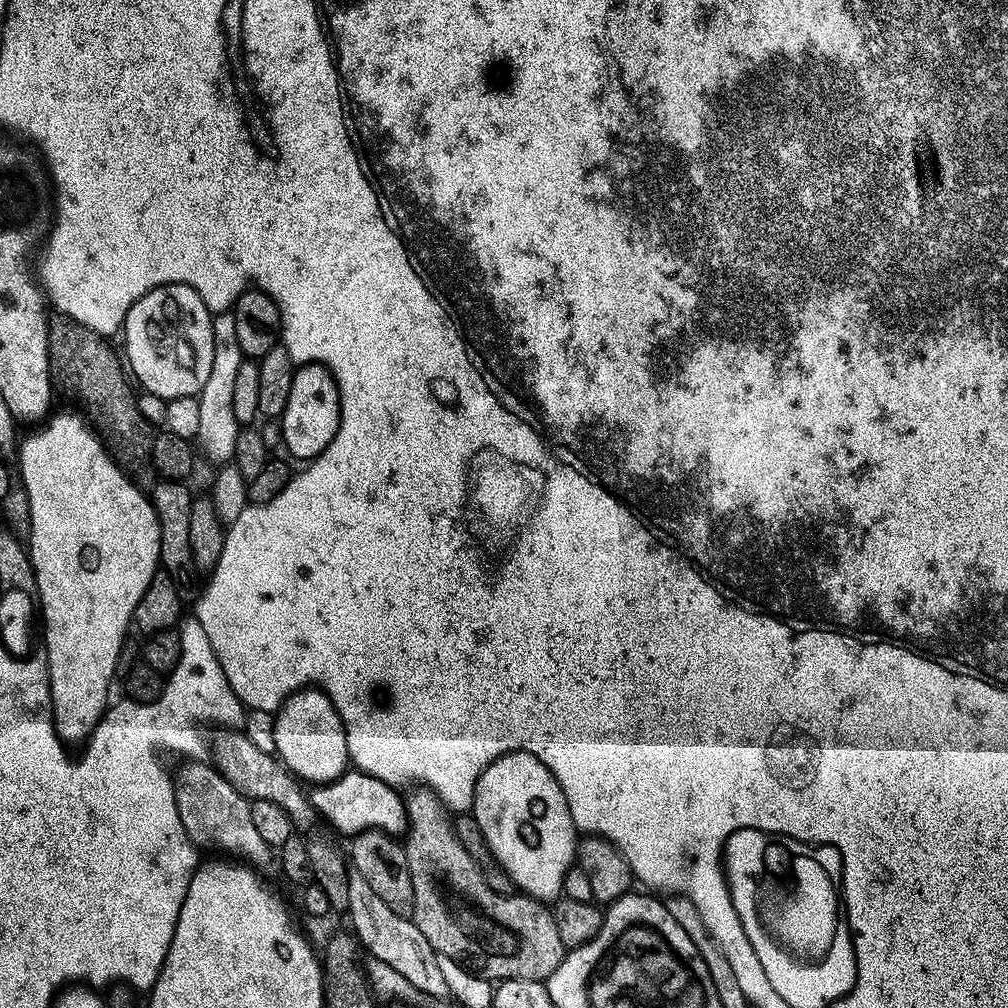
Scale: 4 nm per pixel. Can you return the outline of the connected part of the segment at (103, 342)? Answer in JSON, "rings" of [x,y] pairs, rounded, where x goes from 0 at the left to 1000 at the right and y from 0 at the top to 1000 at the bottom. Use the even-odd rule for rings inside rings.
{"rings":[[[57,313],[48,322],[50,369],[59,380],[61,377],[65,384],[71,385],[76,399],[84,405],[82,408],[90,424],[103,438],[107,451],[115,457],[124,472],[136,484],[150,486],[157,479],[155,463],[151,457],[153,422],[146,417],[145,409],[137,397],[131,394],[132,382],[121,364],[120,354],[117,349],[115,354],[114,347],[107,341],[110,340],[93,327],[81,323],[75,317],[68,317],[66,313]]]}

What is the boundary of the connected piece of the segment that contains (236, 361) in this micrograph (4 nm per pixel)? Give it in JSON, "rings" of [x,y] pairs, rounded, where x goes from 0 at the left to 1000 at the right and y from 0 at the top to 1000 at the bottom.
{"rings":[[[229,309],[217,311],[211,316],[212,327],[212,363],[208,363],[208,375],[200,378],[196,385],[196,396],[200,403],[200,411],[196,422],[198,428],[196,444],[213,462],[222,462],[230,456],[232,438],[236,435],[240,422],[232,415],[232,379],[236,376],[236,363],[244,354],[236,343],[236,334],[232,328],[232,315]]]}

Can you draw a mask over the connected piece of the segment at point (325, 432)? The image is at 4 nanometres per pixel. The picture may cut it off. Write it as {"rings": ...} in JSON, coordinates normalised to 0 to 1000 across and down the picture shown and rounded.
{"rings":[[[300,361],[288,379],[288,395],[284,395],[284,407],[276,415],[282,440],[287,453],[295,452],[301,458],[309,458],[316,452],[331,435],[337,422],[337,388],[329,368],[322,361]]]}

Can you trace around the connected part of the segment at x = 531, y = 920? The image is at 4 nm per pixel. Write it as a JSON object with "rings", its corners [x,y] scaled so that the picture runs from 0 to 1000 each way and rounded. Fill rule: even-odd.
{"rings":[[[413,785],[417,786],[411,787],[409,791],[405,790],[403,794],[405,823],[399,833],[401,857],[411,881],[407,911],[415,922],[423,927],[424,934],[433,945],[452,952],[485,973],[488,971],[488,974],[495,974],[514,970],[543,973],[544,968],[550,966],[550,962],[554,962],[562,947],[558,930],[554,927],[554,919],[550,915],[545,898],[519,887],[499,889],[486,883],[476,858],[470,855],[470,851],[466,851],[466,847],[454,835],[445,803],[441,802],[440,797],[430,786]]]}

